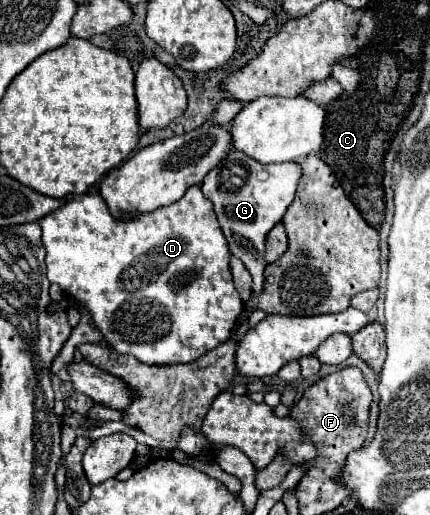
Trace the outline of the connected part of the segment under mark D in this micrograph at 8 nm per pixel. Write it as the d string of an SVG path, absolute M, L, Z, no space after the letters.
M191 186L185 192L185 196L171 206L163 206L163 208L157 208L149 214L141 214L141 216L133 216L133 218L121 218L121 220L117 220L117 218L113 218L113 214L109 214L107 202L101 196L83 194L83 196L71 196L69 200L59 210L55 210L55 212L51 212L51 214L47 214L39 220L39 224L43 228L43 246L47 250L47 260L45 260L47 262L47 278L49 278L49 282L59 284L61 290L67 296L77 300L91 314L91 320L95 322L95 326L103 334L103 340L115 352L131 354L143 364L169 366L169 364L179 364L179 362L193 362L199 356L203 356L205 352L213 350L215 346L219 346L221 342L231 338L231 330L235 328L237 318L243 312L243 302L237 294L237 288L235 288L235 282L233 282L233 276L231 276L227 240L225 240L223 232L219 230L211 202L207 202L207 198L203 196L199 186Z

